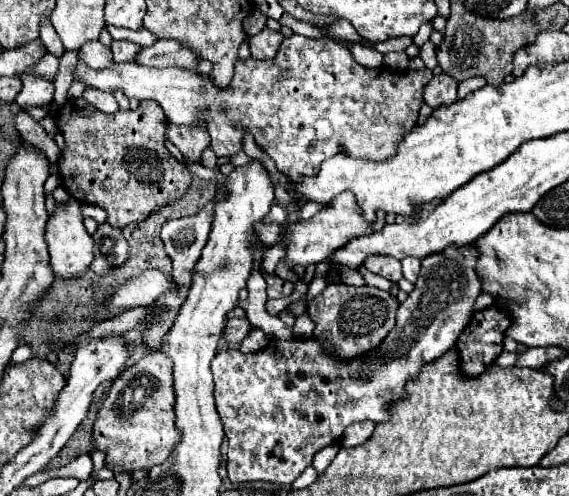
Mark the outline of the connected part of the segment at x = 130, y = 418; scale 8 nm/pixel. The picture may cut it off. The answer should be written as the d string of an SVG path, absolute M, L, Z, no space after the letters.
M149 353L113 381L93 427L93 447L107 453L107 467L123 467L125 471L151 469L161 465L181 441L179 427L175 425L175 389L171 365L173 363L167 355Z

